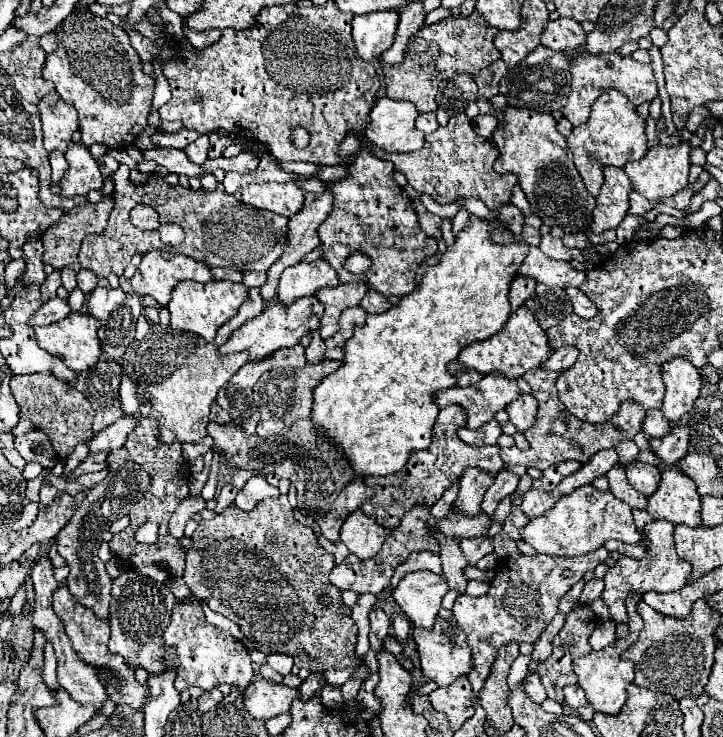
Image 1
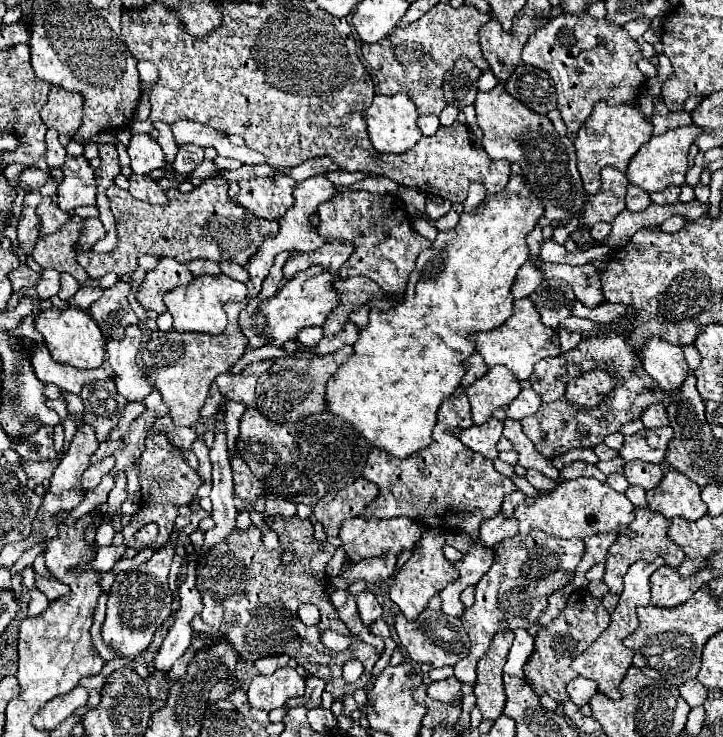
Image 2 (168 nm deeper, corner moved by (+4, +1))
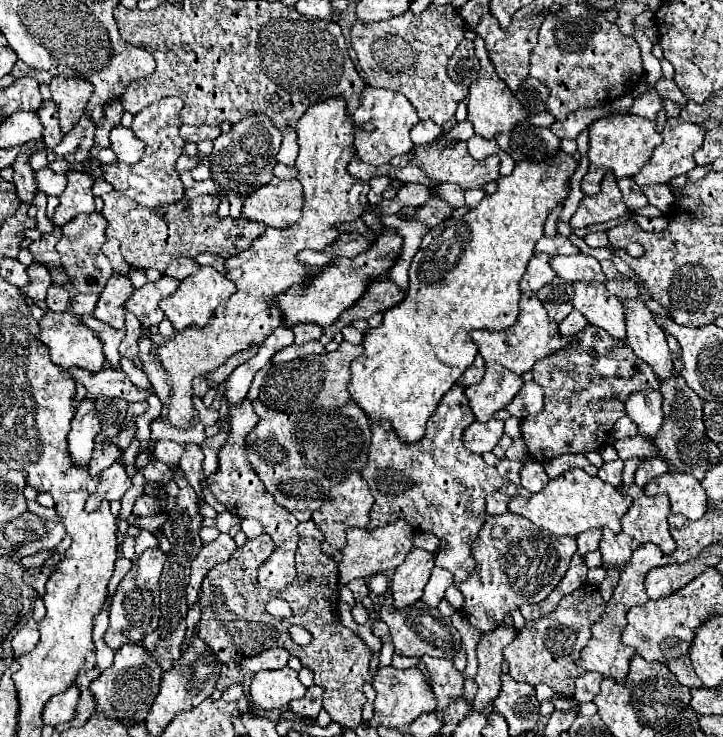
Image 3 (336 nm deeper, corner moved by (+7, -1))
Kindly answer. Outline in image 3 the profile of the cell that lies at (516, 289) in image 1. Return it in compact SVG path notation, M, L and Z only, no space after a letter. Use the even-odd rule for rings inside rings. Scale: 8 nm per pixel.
M533 255L533 259L527 263L525 275L521 279L521 293L535 293L543 285L547 285L553 279L553 269L549 267L549 255Z

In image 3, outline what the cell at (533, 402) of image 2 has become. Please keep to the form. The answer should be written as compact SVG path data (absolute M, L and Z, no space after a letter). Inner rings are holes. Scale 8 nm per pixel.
M535 381L525 383L505 409L517 419L537 415L543 409L543 389Z

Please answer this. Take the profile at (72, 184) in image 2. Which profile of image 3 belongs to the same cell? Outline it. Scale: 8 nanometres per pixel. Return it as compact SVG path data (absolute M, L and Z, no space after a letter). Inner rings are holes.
M69 171L67 173L67 187L59 195L59 205L55 209L53 223L63 227L79 213L93 213L95 211L95 203L93 203L95 197L91 193L91 187L93 187L93 179L87 173Z

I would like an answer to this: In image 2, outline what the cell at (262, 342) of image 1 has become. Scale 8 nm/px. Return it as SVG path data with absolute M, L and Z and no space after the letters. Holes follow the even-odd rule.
M312 265L308 271L302 271L302 273L294 275L292 279L288 279L288 281L274 293L274 297L262 301L260 307L258 307L258 311L260 311L262 315L266 315L266 321L268 321L268 327L266 327L266 329L268 329L268 333L272 335L272 337L270 337L270 343L276 345L276 347L280 347L280 345L286 343L288 339L294 339L300 329L312 327L312 325L322 325L322 323L326 321L328 313L330 313L330 311L338 305L338 301L340 301L338 291L334 289L334 281L336 281L336 279L338 279L338 277L336 277L334 273L330 273L328 269L324 269L322 265Z

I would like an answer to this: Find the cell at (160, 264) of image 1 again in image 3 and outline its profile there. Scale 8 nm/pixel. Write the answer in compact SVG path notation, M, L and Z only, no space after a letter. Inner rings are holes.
M163 275L159 281L149 281L141 289L135 289L125 307L133 311L143 325L159 325L163 321L163 311L159 308L159 302L163 297L169 297L173 291L177 291L179 281L173 277Z

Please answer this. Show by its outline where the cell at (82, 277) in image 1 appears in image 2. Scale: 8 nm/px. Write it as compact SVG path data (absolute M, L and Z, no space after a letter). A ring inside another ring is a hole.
M82 283L78 293L74 295L74 303L80 307L80 309L88 309L92 303L97 301L103 294L103 290L100 287L90 286Z

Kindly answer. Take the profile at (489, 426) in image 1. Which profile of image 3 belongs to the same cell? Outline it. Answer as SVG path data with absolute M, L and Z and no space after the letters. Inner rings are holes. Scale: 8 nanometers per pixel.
M491 419L487 423L475 421L473 425L469 425L465 429L463 445L467 451L483 455L483 453L493 451L493 447L501 439L501 435L503 435L503 421L499 421L499 419Z

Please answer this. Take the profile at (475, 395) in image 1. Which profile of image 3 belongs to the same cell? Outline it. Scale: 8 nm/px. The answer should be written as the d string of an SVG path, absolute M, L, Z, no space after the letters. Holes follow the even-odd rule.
M487 363L481 383L465 387L465 397L477 421L489 421L495 411L503 409L519 393L523 381L509 369L497 363Z

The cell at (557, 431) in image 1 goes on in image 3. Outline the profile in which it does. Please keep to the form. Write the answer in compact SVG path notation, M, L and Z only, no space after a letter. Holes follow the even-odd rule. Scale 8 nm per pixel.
M587 325L569 341L555 357L537 361L531 371L533 381L545 391L545 405L541 413L521 419L521 437L529 457L539 463L547 463L563 453L597 451L603 445L599 435L607 435L613 423L625 415L629 393L659 389L659 379L653 369L635 357L629 345L617 343L605 329Z

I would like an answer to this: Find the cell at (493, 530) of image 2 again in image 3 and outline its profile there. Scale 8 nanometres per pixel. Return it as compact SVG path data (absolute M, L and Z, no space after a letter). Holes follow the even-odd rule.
M493 493L487 497L487 513L489 515L503 515L507 511L507 503L509 503L509 497L503 495L503 493Z

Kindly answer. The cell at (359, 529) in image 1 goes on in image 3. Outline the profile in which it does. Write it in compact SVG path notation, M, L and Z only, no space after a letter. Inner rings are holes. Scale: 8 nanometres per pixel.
M397 521L393 525L385 527L375 527L375 529L359 529L359 527L349 527L347 529L347 545L341 551L343 559L339 563L339 583L347 585L353 579L367 579L375 573L389 573L395 567L399 567L405 557L413 549L413 529L405 521Z

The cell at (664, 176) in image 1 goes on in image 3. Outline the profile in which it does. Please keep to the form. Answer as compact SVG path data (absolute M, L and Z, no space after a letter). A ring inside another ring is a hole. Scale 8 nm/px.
M671 117L671 119L667 119L667 123L663 127L661 137L663 137L663 143L653 149L651 159L643 165L643 169L637 175L633 175L633 181L639 187L647 187L647 185L655 185L655 183L669 183L673 177L683 175L697 167L693 153L697 147L701 147L703 137L705 137L705 129L701 129L701 125L687 123L681 117Z

